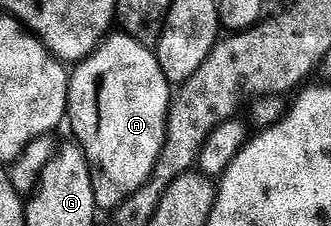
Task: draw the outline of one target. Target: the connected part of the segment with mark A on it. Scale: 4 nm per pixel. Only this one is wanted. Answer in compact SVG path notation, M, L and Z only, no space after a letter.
M123 32L107 35L88 59L79 61L73 67L66 87L68 122L73 139L82 147L93 169L95 202L99 209L116 210L121 202L148 181L165 142L173 91L155 51Z

